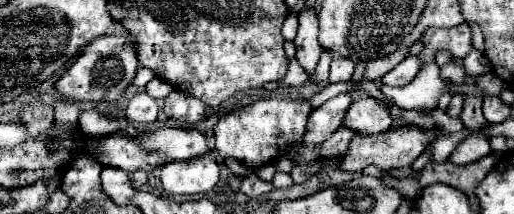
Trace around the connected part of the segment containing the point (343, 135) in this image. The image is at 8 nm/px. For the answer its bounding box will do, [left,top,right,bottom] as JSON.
[321,128,353,156]

